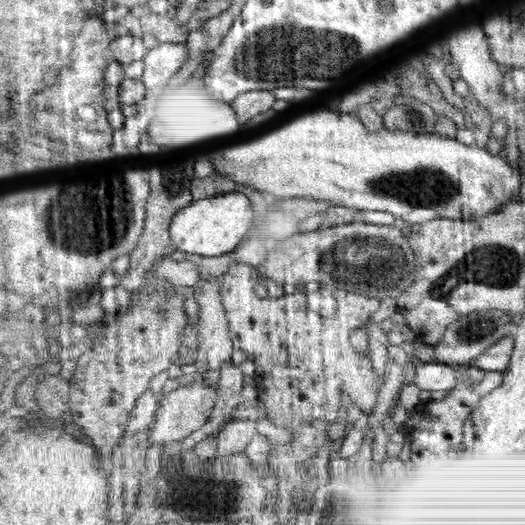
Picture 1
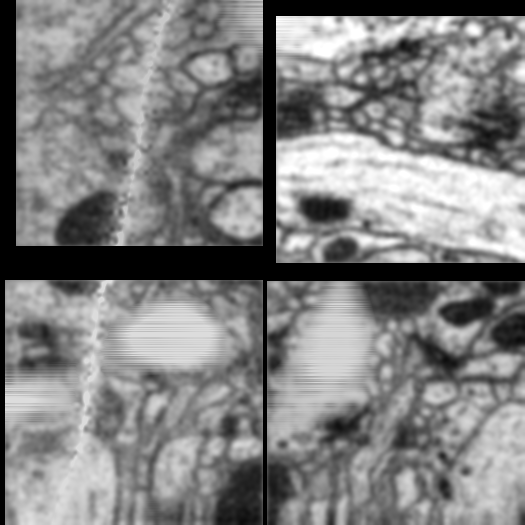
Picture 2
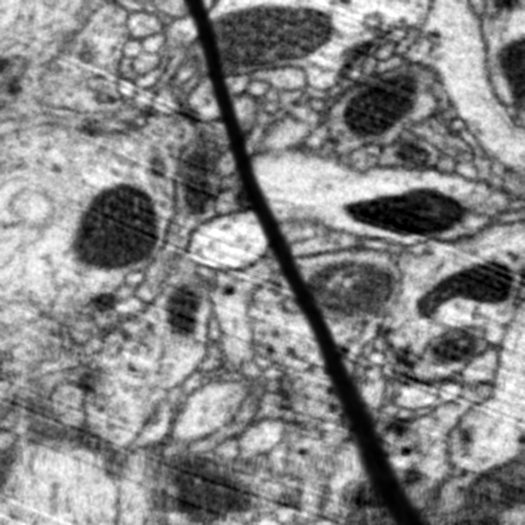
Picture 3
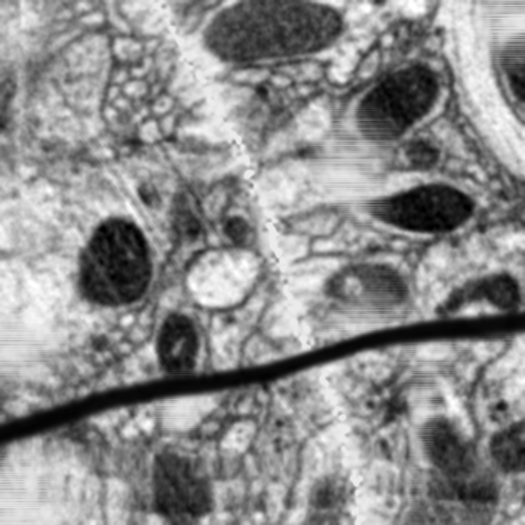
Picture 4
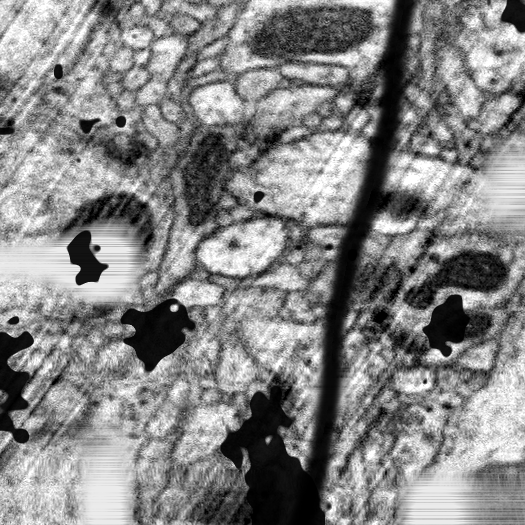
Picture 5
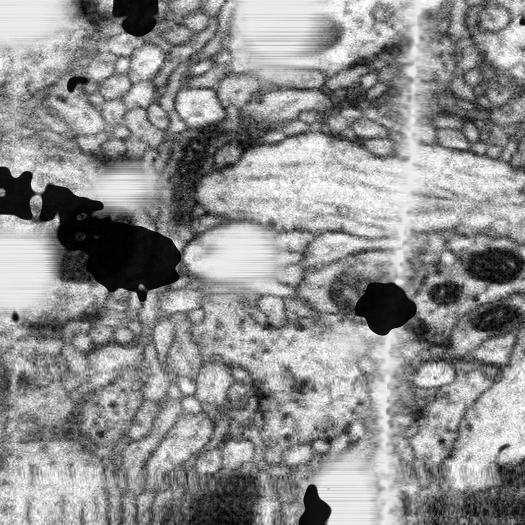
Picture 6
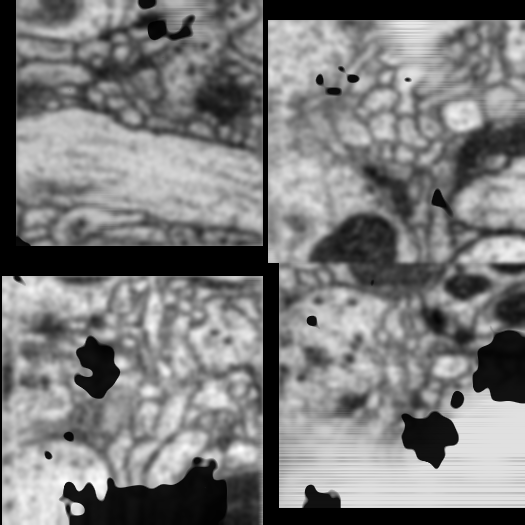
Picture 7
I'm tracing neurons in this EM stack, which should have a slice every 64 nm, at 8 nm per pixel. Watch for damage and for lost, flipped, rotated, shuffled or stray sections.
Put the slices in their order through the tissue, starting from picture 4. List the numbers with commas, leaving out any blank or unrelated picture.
4, 3, 1, 5, 6, 7, 2

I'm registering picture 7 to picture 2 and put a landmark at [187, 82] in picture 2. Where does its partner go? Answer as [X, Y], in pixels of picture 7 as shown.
[436, 129]

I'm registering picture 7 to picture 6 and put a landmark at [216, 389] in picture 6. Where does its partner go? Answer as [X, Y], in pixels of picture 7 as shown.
[218, 393]

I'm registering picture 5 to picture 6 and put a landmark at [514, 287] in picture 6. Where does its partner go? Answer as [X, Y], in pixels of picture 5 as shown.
[496, 293]

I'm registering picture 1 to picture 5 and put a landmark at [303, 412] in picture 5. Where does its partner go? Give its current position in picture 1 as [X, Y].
[271, 394]

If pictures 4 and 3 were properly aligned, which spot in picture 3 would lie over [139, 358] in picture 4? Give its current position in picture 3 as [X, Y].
[143, 316]

